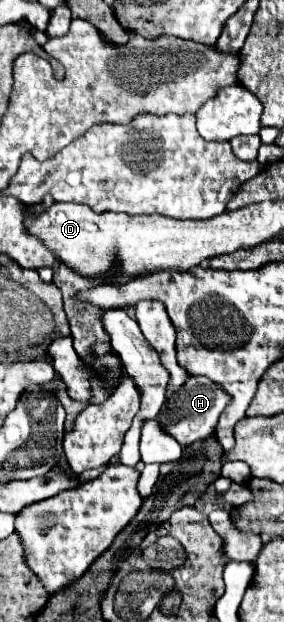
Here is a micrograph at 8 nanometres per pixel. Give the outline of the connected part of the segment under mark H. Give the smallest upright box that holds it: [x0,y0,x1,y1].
[157,376,231,446]

